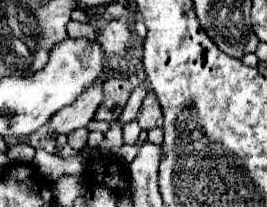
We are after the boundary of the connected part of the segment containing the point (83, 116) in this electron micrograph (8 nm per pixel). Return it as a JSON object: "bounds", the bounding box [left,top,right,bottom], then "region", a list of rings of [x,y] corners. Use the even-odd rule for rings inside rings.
{"bounds":[50,83,104,137],"region":[[[94,83],[94,87],[90,87],[90,91],[84,91],[70,107],[64,107],[62,111],[58,111],[58,115],[54,115],[54,119],[50,119],[50,133],[56,137],[60,133],[68,135],[74,129],[86,127],[86,123],[90,119],[94,119],[94,113],[98,109],[98,105],[102,103],[104,91],[102,91],[102,83]]]}

